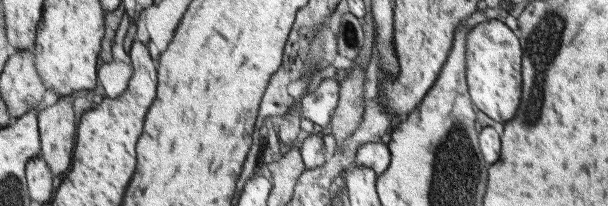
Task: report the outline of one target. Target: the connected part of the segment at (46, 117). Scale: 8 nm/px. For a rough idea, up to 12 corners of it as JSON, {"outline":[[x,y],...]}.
{"outline":[[75,104],[40,111],[42,155],[55,174],[73,165]]}

